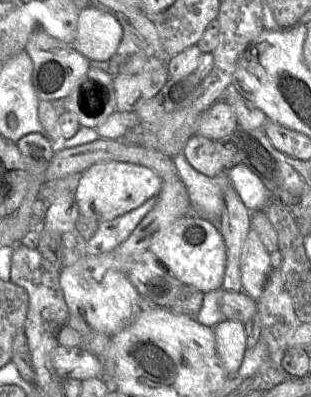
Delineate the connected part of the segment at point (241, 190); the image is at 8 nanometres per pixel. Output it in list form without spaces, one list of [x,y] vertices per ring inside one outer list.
[[[238,163],[226,170],[226,174],[250,212],[262,211],[265,208],[272,193],[247,166]]]

